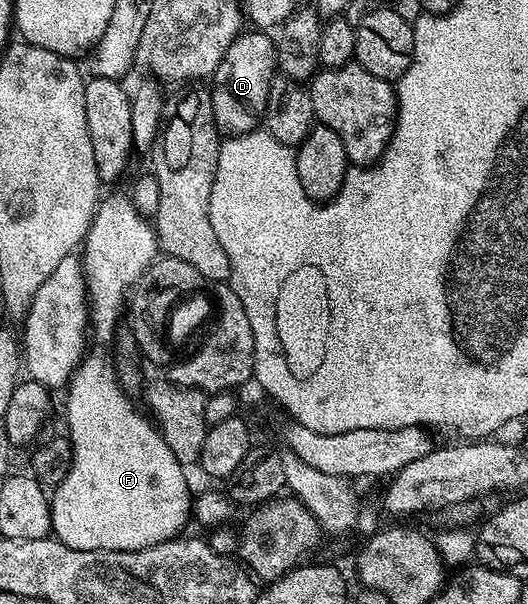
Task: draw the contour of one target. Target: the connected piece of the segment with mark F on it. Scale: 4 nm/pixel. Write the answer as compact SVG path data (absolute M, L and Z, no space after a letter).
M85 354L67 384L67 391L66 435L72 444L72 462L66 477L50 495L51 534L62 545L83 551L137 551L177 538L188 519L190 523L194 511L194 491L188 488L185 464L170 453L170 445L166 445L164 436L154 429L153 420L128 400L131 398L116 377L113 360L104 355Z

